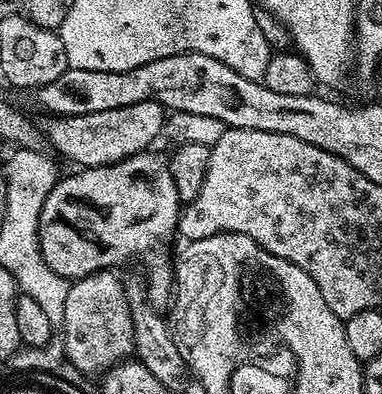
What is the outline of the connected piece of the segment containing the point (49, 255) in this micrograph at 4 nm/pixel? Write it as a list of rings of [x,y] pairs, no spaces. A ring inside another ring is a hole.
[[[153,152],[136,153],[114,165],[100,165],[94,169],[81,167],[70,177],[62,176],[51,195],[47,195],[43,211],[39,211],[37,238],[47,267],[60,277],[76,279],[97,273],[100,269],[112,270],[117,267],[113,265],[121,265],[124,261],[142,261],[149,302],[154,309],[165,311],[173,300],[174,267],[165,244],[177,233],[177,220],[181,218],[183,202],[179,195],[175,195],[175,179],[171,179],[168,160]]]

